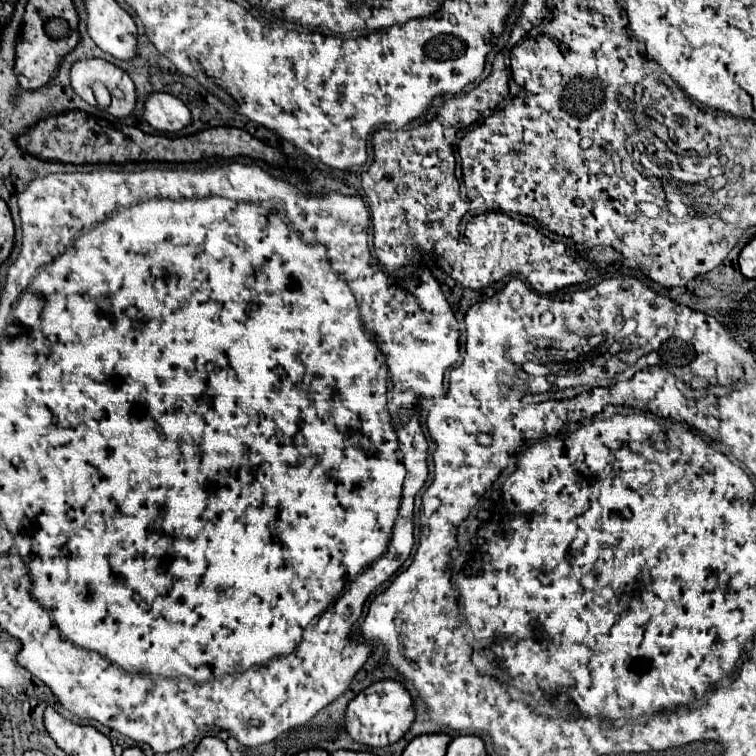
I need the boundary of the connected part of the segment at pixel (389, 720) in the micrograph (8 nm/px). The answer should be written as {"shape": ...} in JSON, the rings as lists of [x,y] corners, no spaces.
{"shape":[[[381,680],[365,688],[349,702],[345,726],[355,742],[361,742],[365,746],[387,746],[397,742],[409,730],[413,720],[415,720],[415,708],[407,688],[395,680]]]}

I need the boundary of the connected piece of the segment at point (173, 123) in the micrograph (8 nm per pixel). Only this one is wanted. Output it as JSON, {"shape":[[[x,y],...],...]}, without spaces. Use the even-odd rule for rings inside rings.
{"shape":[[[153,92],[145,100],[143,118],[157,130],[177,132],[191,122],[189,108],[167,92]]]}

